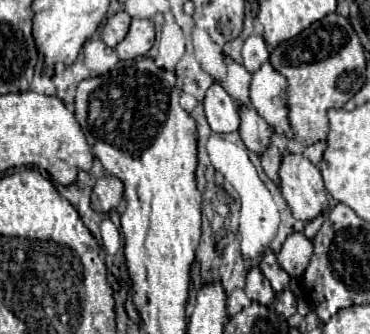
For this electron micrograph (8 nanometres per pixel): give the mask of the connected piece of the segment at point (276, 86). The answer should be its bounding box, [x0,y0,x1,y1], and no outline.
[250,61,292,139]

